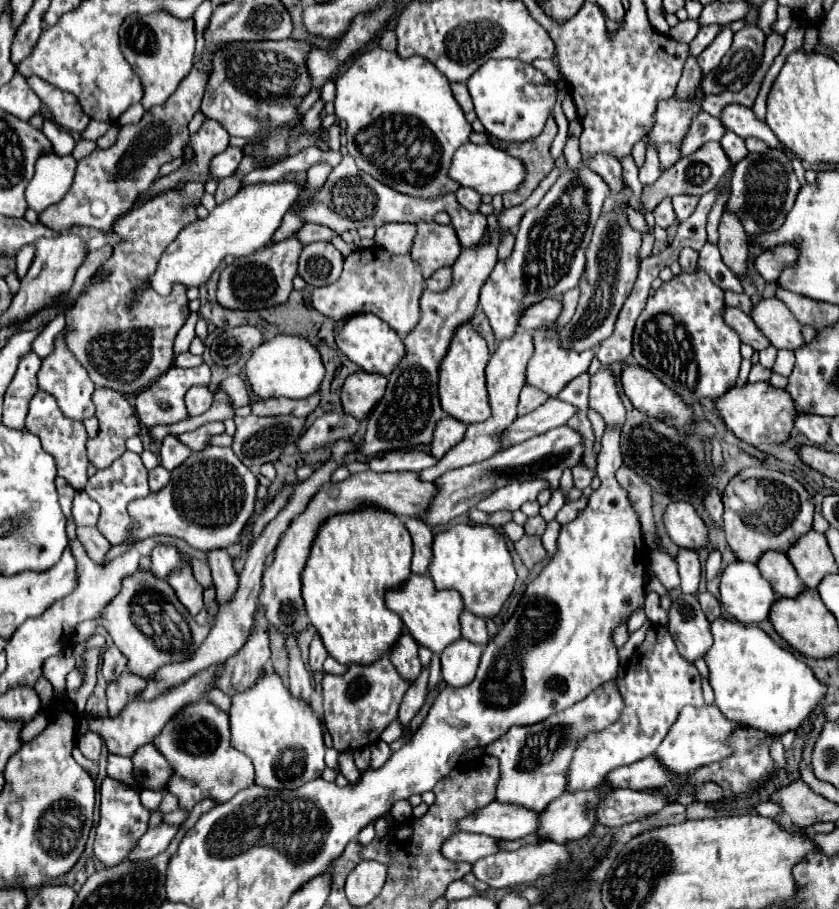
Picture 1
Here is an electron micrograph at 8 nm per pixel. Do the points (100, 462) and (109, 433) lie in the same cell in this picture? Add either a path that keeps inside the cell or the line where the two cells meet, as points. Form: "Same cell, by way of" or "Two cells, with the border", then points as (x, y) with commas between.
Same cell, by way of (102, 448)

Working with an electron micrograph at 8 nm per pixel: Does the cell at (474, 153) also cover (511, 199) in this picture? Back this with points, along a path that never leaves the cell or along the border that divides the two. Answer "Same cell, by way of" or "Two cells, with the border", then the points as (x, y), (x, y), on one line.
Two cells, with the border (525, 172), (526, 175), (524, 181), (519, 185), (519, 188), (516, 188), (516, 191), (506, 192), (502, 195)

